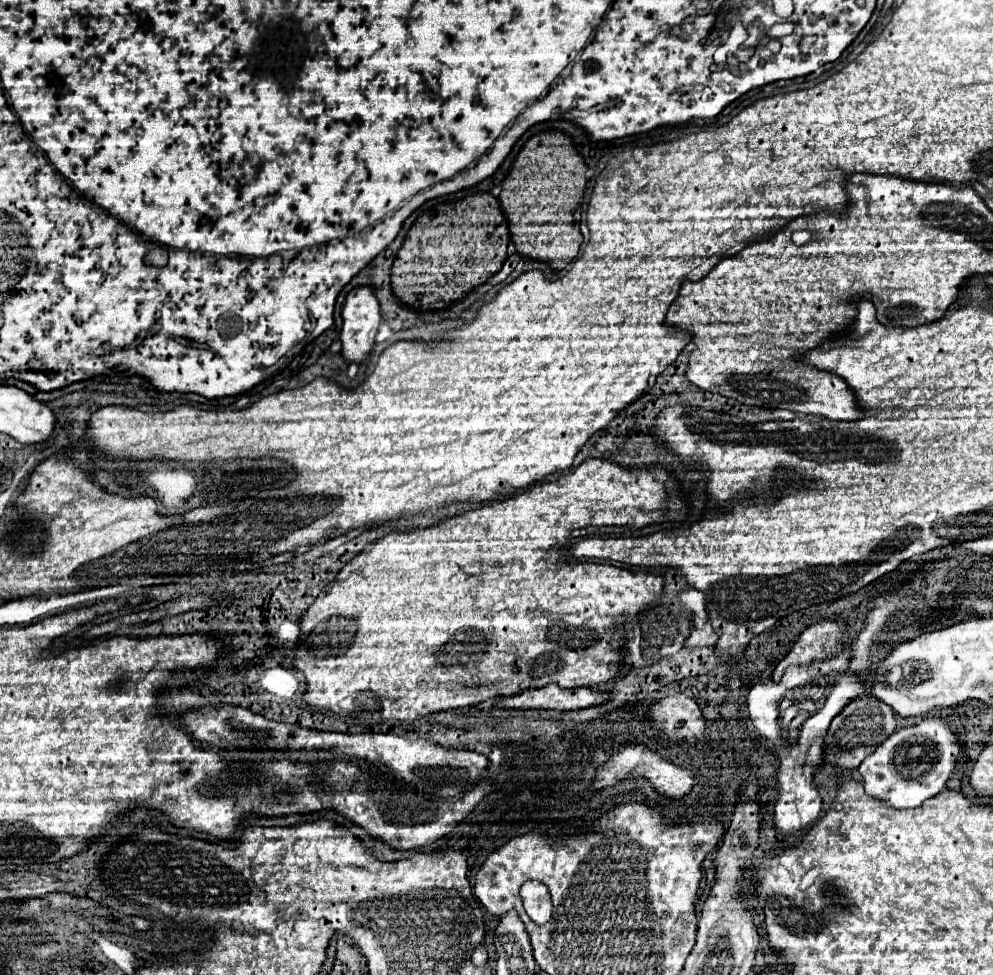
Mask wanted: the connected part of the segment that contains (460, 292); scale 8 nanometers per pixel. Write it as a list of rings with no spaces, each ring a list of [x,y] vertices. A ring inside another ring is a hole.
[[[485,192],[445,204],[439,212],[423,214],[409,228],[391,274],[393,294],[413,310],[445,310],[501,270],[507,246],[509,226],[495,196]]]

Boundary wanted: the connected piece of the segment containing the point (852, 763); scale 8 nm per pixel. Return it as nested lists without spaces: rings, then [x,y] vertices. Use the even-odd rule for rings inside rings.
[[[871,696],[853,700],[831,722],[831,728],[825,738],[825,762],[837,768],[857,768],[871,752],[875,752],[879,744],[883,744],[883,740],[887,740],[887,736],[895,732],[895,726],[895,714],[887,704],[873,700]]]

